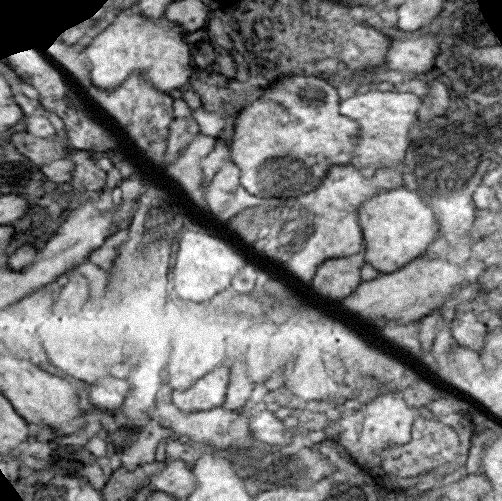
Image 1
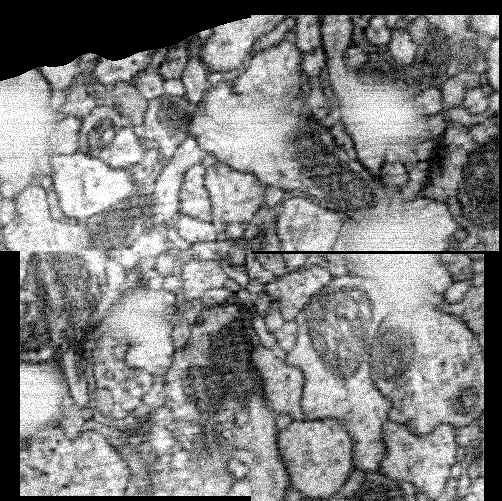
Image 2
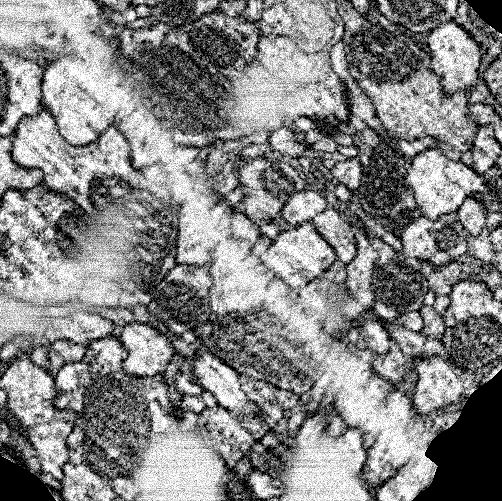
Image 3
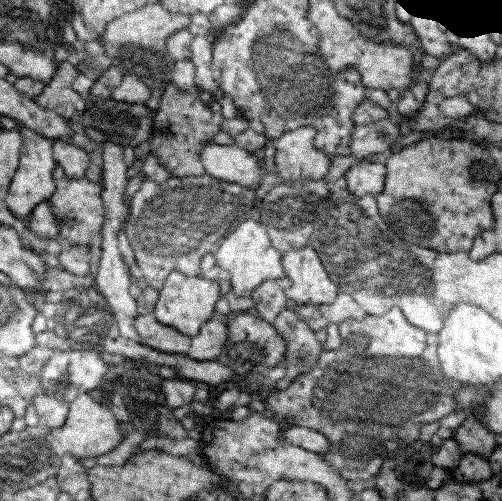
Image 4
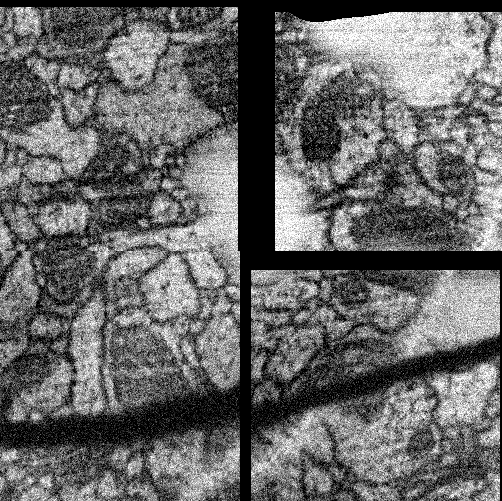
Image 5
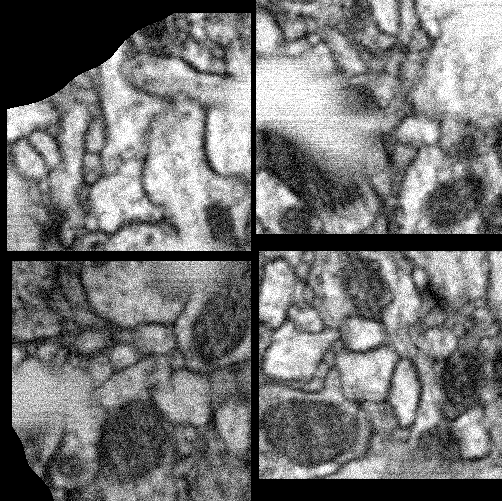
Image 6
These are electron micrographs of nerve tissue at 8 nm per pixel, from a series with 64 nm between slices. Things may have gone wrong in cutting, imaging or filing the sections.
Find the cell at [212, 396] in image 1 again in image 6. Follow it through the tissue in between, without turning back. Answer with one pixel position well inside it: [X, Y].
[405, 394]

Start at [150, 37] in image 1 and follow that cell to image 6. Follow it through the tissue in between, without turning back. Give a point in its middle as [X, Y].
[73, 469]

